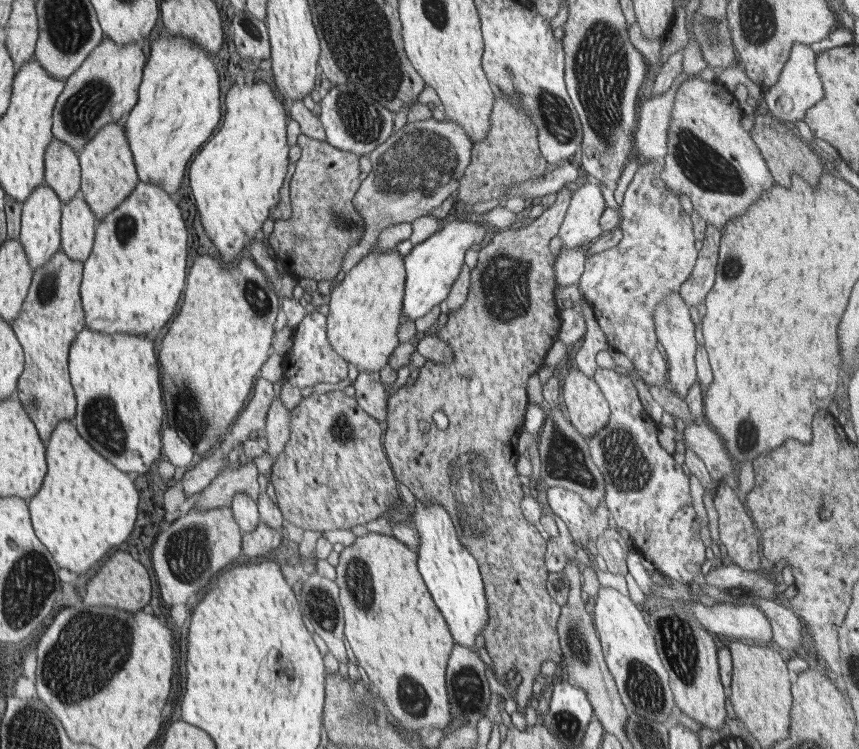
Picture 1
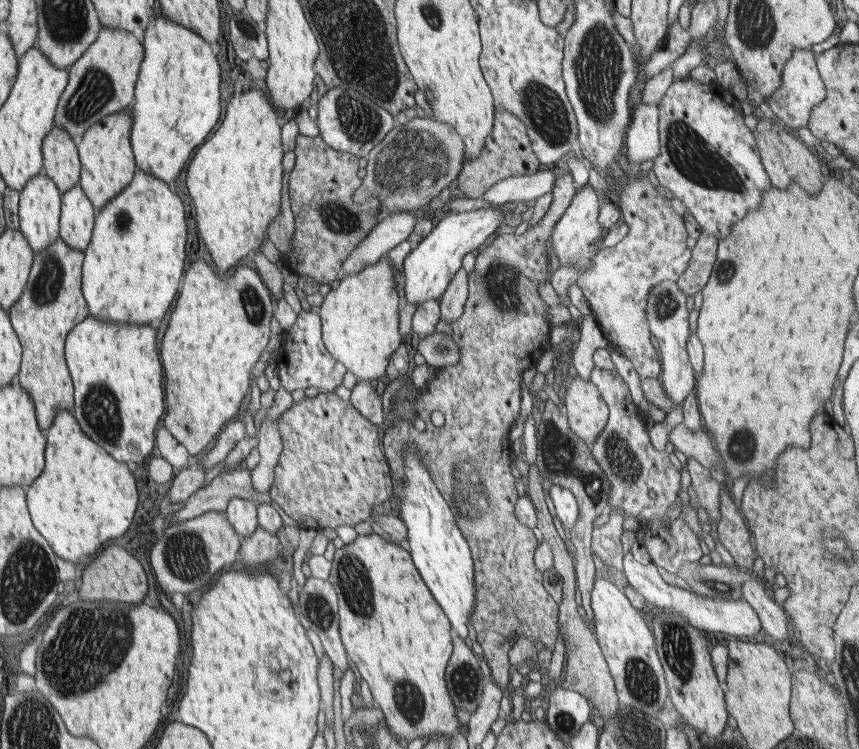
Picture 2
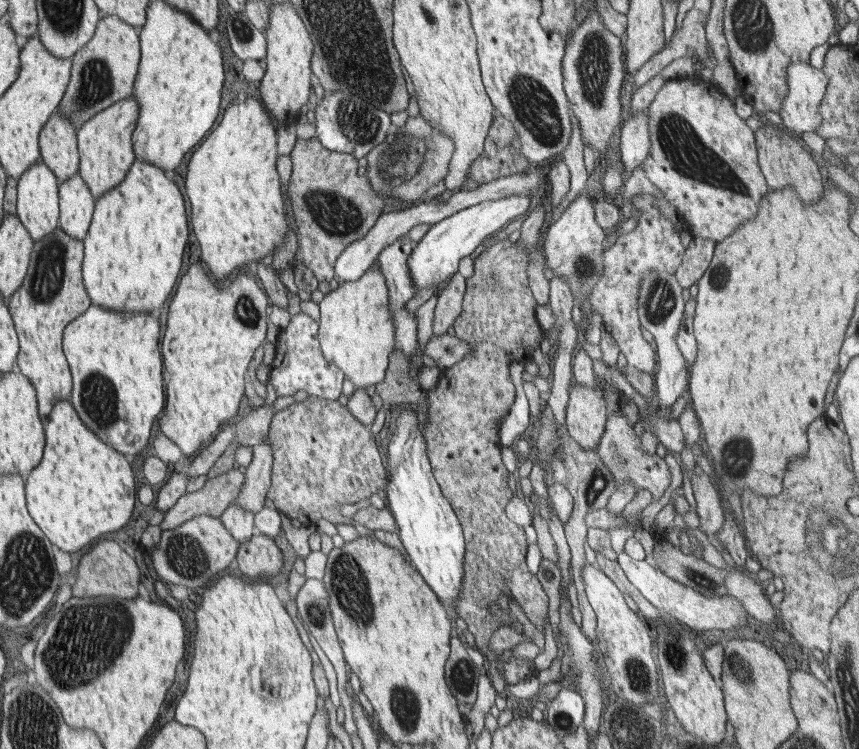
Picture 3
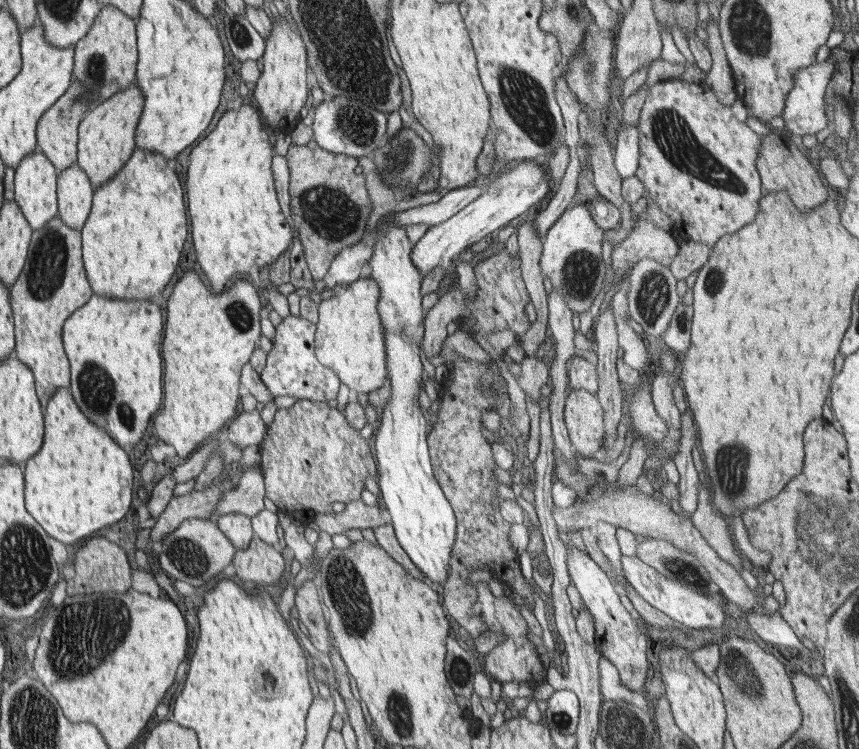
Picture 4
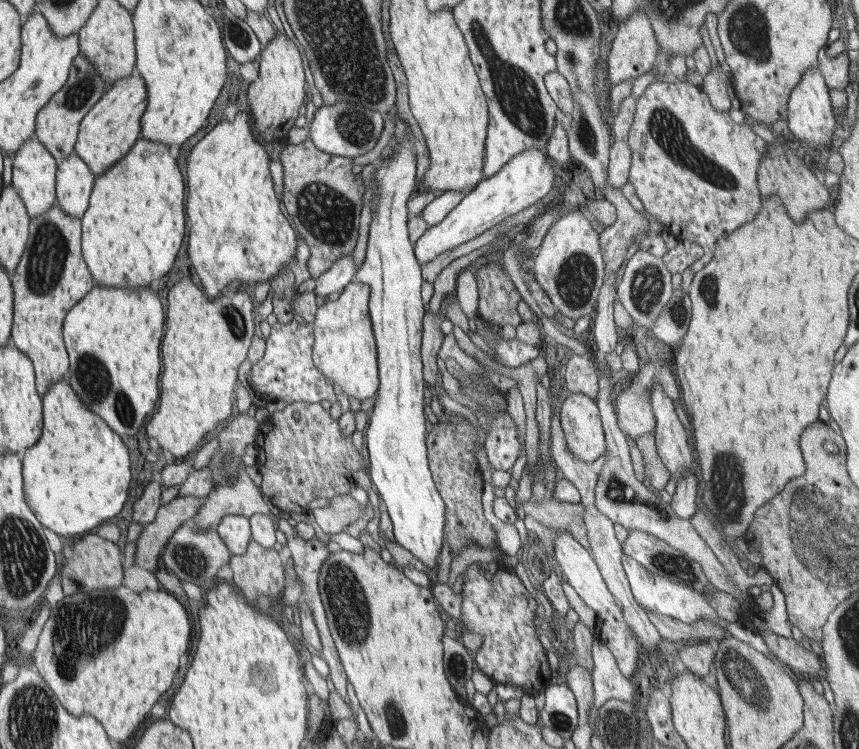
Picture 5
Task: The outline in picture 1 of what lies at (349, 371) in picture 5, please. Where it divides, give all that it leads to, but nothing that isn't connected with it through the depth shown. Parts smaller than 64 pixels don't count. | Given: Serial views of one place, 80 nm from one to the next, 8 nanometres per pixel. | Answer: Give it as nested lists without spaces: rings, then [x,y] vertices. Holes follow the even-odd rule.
[[[398,249],[368,253],[361,261],[350,269],[350,272],[341,276],[331,289],[329,302],[329,315],[327,316],[326,336],[334,352],[347,364],[354,365],[358,372],[373,374],[380,372],[389,362],[389,357],[394,349],[400,344],[398,339],[398,328],[403,298],[405,293],[406,269],[405,257]]]

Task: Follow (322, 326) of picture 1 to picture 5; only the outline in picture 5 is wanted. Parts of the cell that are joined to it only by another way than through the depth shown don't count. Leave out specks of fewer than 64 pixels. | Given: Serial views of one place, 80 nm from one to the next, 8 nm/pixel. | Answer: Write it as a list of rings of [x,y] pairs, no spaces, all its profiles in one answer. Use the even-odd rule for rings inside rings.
[[[292,319],[286,326],[276,321],[271,326],[262,360],[250,366],[254,388],[262,394],[264,400],[284,401],[287,404],[304,401],[318,404],[324,400],[331,404],[336,402],[335,382],[322,374],[312,362],[314,340],[313,326],[306,321],[300,323]]]

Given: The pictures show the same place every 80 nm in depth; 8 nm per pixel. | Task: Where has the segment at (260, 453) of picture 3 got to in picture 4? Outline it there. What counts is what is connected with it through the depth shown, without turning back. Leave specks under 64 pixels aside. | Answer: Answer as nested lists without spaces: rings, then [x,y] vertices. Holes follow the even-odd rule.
[[[260,462],[246,468],[246,472],[232,484],[225,481],[223,496],[218,501],[213,515],[208,518],[217,522],[220,515],[242,513],[253,517],[264,510],[265,482]]]

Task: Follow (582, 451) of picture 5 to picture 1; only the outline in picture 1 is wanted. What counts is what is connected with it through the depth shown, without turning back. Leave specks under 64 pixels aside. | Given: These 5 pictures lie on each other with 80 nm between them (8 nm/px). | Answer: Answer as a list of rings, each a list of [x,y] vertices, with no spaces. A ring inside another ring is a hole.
[[[572,367],[564,380],[562,396],[568,410],[569,421],[584,438],[598,432],[611,415],[609,404],[594,377],[588,378]]]

